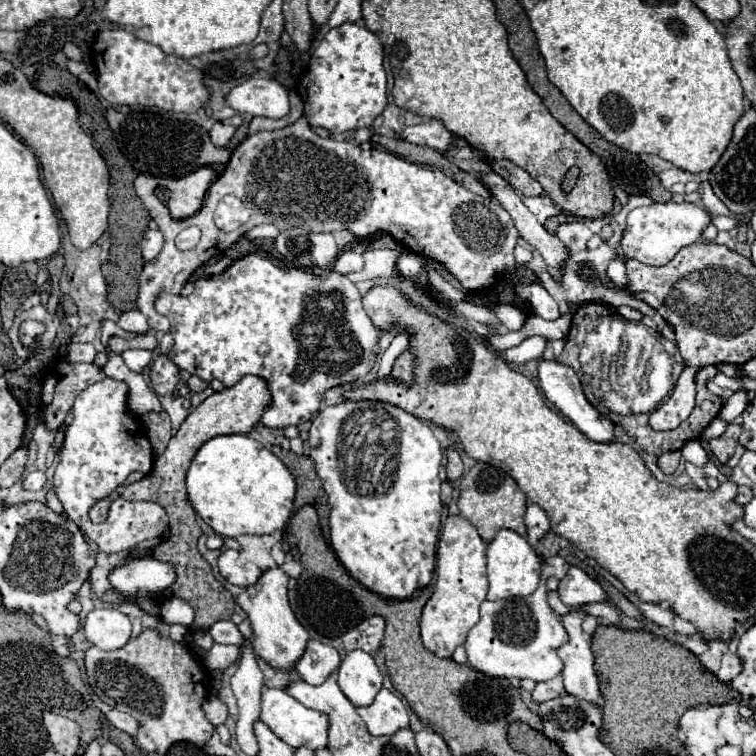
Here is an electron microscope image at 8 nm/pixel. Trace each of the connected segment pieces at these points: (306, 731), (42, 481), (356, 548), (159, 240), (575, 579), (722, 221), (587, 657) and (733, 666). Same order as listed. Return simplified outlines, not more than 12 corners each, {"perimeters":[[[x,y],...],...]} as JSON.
{"perimeters":[[[264,689],[260,721],[290,747],[328,743],[328,717]],[[32,471],[22,479],[28,491],[40,491],[46,485],[42,471]],[[390,403],[312,417],[330,545],[384,599],[436,567],[444,449]],[[158,229],[146,231],[140,243],[144,261],[158,257],[164,237]],[[570,567],[558,585],[560,599],[574,607],[608,603],[604,587]],[[686,201],[652,203],[628,213],[626,259],[650,267],[672,261],[708,225],[730,231]],[[588,613],[560,615],[568,641],[558,649],[564,689],[598,701],[598,677],[590,637],[582,631]],[[736,653],[722,655],[716,677],[730,683],[742,673],[742,659]]]}

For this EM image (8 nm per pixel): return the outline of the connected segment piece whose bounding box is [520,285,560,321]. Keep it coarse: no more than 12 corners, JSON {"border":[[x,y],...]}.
{"border":[[542,285],[520,287],[536,315],[560,317],[556,301]]}

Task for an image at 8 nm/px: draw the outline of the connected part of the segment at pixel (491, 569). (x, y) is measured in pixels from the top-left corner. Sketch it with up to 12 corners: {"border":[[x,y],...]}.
{"border":[[500,529],[488,545],[488,599],[532,595],[540,557]]}

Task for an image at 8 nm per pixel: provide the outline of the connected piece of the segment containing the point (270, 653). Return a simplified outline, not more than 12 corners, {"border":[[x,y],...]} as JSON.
{"border":[[280,567],[240,593],[254,651],[272,667],[294,667],[308,631],[290,609]]}

